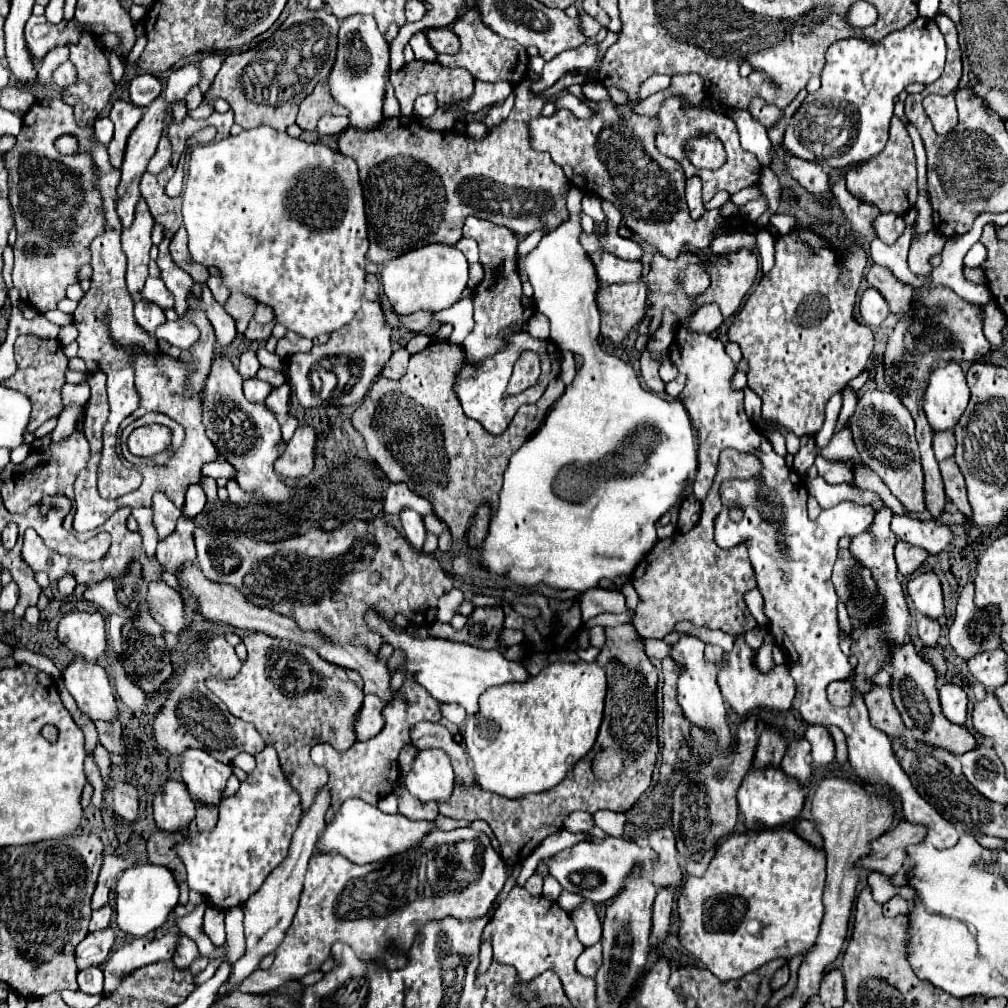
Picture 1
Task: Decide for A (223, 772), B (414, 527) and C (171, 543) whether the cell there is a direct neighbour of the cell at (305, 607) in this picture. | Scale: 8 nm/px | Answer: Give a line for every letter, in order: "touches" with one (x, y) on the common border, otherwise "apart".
A: apart
B: touches (411, 545)
C: touches (194, 544)

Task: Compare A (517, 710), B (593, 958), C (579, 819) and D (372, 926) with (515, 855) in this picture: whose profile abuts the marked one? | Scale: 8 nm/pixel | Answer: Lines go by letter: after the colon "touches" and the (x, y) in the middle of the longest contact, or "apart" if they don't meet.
A: touches (576, 762)
B: apart
C: touches (574, 812)
D: touches (503, 862)

